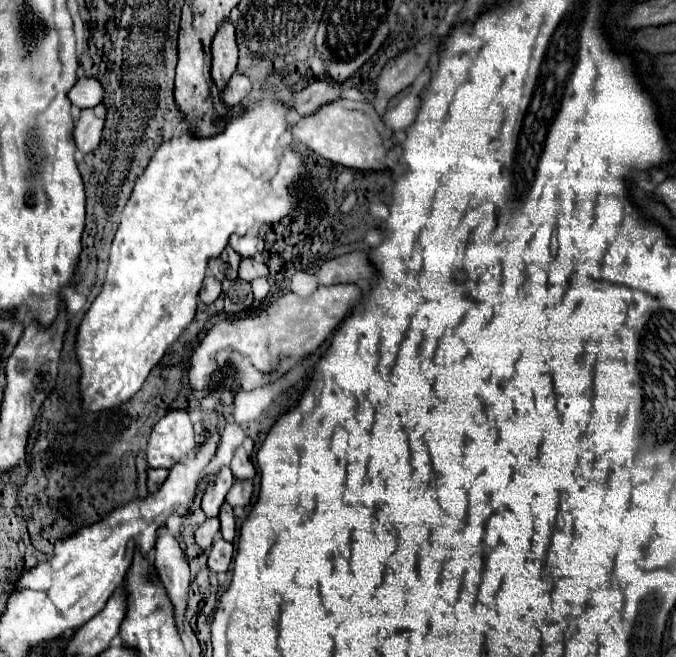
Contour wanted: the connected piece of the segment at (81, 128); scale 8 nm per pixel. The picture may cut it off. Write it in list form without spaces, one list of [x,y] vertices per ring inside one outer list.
[[[103,104],[81,110],[81,118],[75,122],[75,130],[73,130],[77,150],[81,150],[83,154],[89,154],[91,150],[95,150],[101,142],[103,124],[105,124],[105,106]]]

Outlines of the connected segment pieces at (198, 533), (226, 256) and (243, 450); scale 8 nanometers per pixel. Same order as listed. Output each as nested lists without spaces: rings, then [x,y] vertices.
[[[207,518],[207,520],[195,530],[195,542],[199,544],[201,550],[209,550],[217,536],[219,536],[219,520],[217,520],[217,518]]]
[[[227,246],[219,258],[215,258],[215,260],[209,262],[209,266],[213,268],[211,269],[213,276],[222,282],[225,278],[237,280],[239,262],[241,262],[241,256],[231,246]]]
[[[245,438],[245,442],[237,448],[237,452],[231,460],[231,470],[237,480],[253,480],[255,478],[257,472],[251,462],[251,454],[253,454],[253,440]]]

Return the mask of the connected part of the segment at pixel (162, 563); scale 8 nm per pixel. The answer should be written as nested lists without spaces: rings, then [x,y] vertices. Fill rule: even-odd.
[[[167,528],[159,530],[159,540],[155,544],[155,570],[161,578],[161,582],[167,588],[169,600],[175,610],[175,622],[181,628],[185,610],[187,610],[187,592],[189,592],[189,564],[185,560],[183,550],[179,548],[173,534],[167,532]]]

